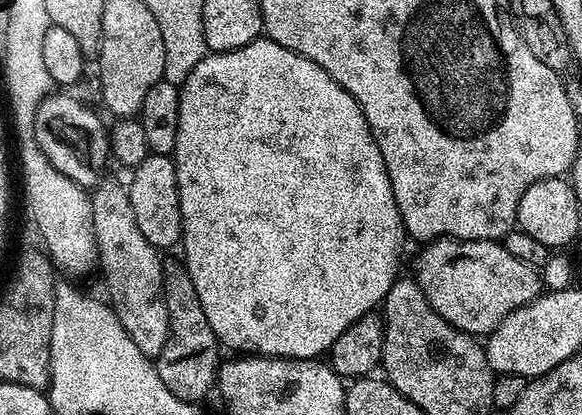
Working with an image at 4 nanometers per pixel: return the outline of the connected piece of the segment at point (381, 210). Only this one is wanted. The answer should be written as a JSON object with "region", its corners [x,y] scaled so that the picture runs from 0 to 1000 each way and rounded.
{"region":[[[448,87],[443,99],[431,101],[430,108],[414,120],[395,120],[387,130],[357,128],[356,137],[349,140],[347,154],[321,186],[320,198],[313,200],[308,219],[306,347],[301,352],[297,378],[304,405],[308,480],[311,482],[314,520],[311,605],[314,602],[316,617],[321,619],[318,655],[332,675],[332,694],[338,694],[338,716],[345,723],[345,742],[352,742],[352,771],[359,771],[359,790],[366,790],[366,800],[376,812],[376,822],[385,836],[399,834],[404,848],[416,848],[424,858],[546,865],[567,846],[579,810],[586,810],[586,800],[593,800],[593,790],[600,790],[600,781],[607,781],[620,761],[639,754],[656,730],[658,716],[668,704],[674,684],[682,677],[682,663],[687,658],[687,653],[684,655],[686,600],[692,593],[696,557],[689,511],[682,501],[682,482],[675,472],[668,414],[662,405],[662,386],[655,376],[655,357],[648,357],[644,323],[627,289],[627,270],[620,270],[617,243],[600,222],[593,222],[593,212],[586,212],[586,202],[579,202],[579,193],[572,193],[572,183],[565,183],[565,173],[558,173],[558,164],[538,154],[538,145],[531,145],[524,133],[503,125],[497,116],[466,99],[457,87]]]}

